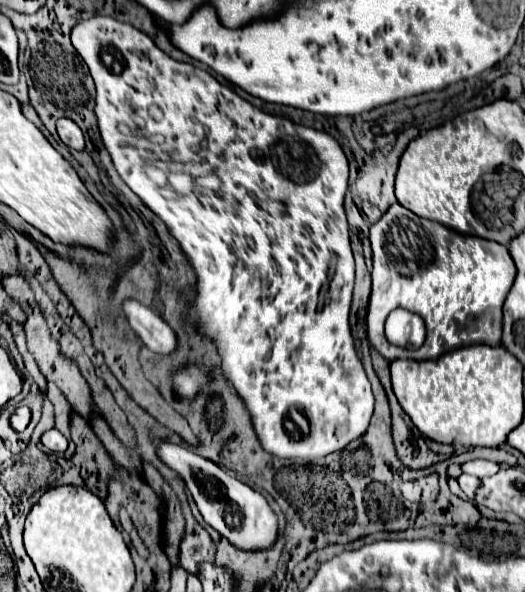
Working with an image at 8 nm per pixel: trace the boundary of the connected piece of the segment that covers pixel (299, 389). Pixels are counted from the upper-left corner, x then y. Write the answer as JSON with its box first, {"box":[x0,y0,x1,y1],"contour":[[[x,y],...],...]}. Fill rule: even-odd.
{"box":[71,17,375,461],"contour":[[[91,17],[87,21],[81,21],[71,31],[71,43],[79,51],[79,55],[85,59],[85,63],[91,71],[91,77],[97,85],[95,113],[97,113],[103,143],[113,157],[115,169],[119,171],[121,179],[143,199],[143,203],[165,221],[165,225],[169,227],[173,237],[181,243],[181,249],[185,249],[185,253],[189,255],[189,261],[199,277],[199,293],[201,293],[201,297],[195,299],[195,303],[191,303],[189,317],[199,323],[201,331],[205,331],[207,335],[213,337],[213,341],[219,349],[219,357],[223,357],[223,373],[235,385],[237,393],[243,397],[245,405],[249,407],[253,427],[259,435],[263,449],[277,457],[285,457],[285,459],[299,457],[305,461],[313,461],[317,457],[325,457],[329,453],[343,451],[347,447],[347,443],[359,439],[367,431],[369,419],[373,415],[375,399],[371,393],[371,383],[369,383],[369,379],[363,371],[363,365],[353,349],[353,337],[351,337],[351,329],[349,329],[349,303],[351,303],[353,281],[355,281],[355,261],[353,261],[350,245],[349,225],[347,225],[347,217],[345,217],[345,209],[343,209],[343,199],[345,199],[347,179],[349,179],[349,161],[347,161],[341,145],[337,143],[337,139],[333,139],[325,131],[297,125],[285,117],[275,117],[275,115],[263,113],[259,107],[255,107],[249,101],[245,101],[243,97],[239,97],[231,87],[219,83],[211,73],[207,73],[191,63],[179,63],[179,61],[171,59],[145,33],[141,33],[139,29],[135,29],[129,23],[121,23],[113,17]],[[151,105],[157,105],[163,111],[163,119],[159,123],[155,119],[151,119],[147,113],[147,109]],[[157,159],[179,161],[179,163],[207,163],[209,167],[213,167],[211,173],[219,177],[221,187],[219,187],[219,191],[203,189],[199,195],[193,195],[193,197],[165,199],[157,191],[159,187],[145,173],[145,167]],[[335,251],[337,251],[337,265],[333,271],[329,265],[335,259]],[[297,415],[299,417],[303,415],[307,419],[309,427],[307,427],[305,435],[301,433]]]}

